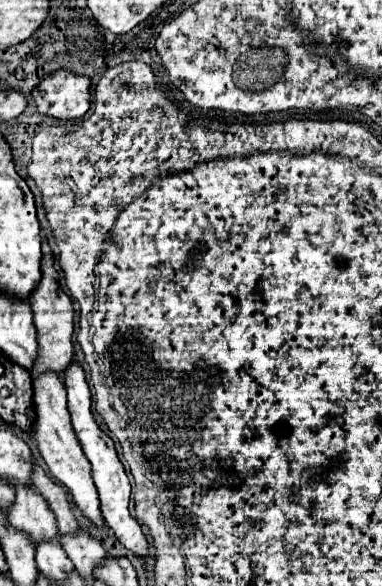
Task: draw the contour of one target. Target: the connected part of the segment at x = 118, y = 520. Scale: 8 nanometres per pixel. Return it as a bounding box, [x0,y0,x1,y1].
[65,362,149,558]

